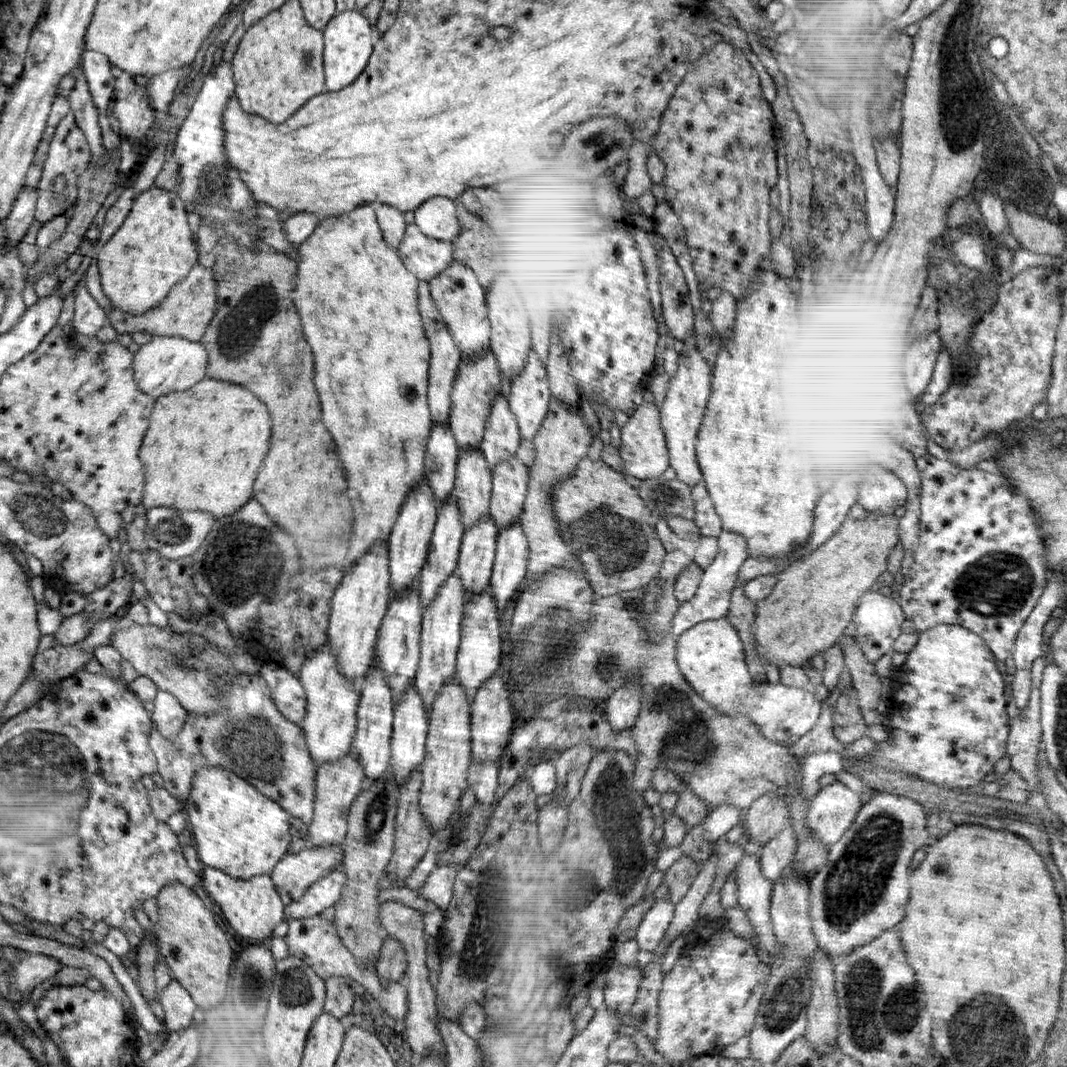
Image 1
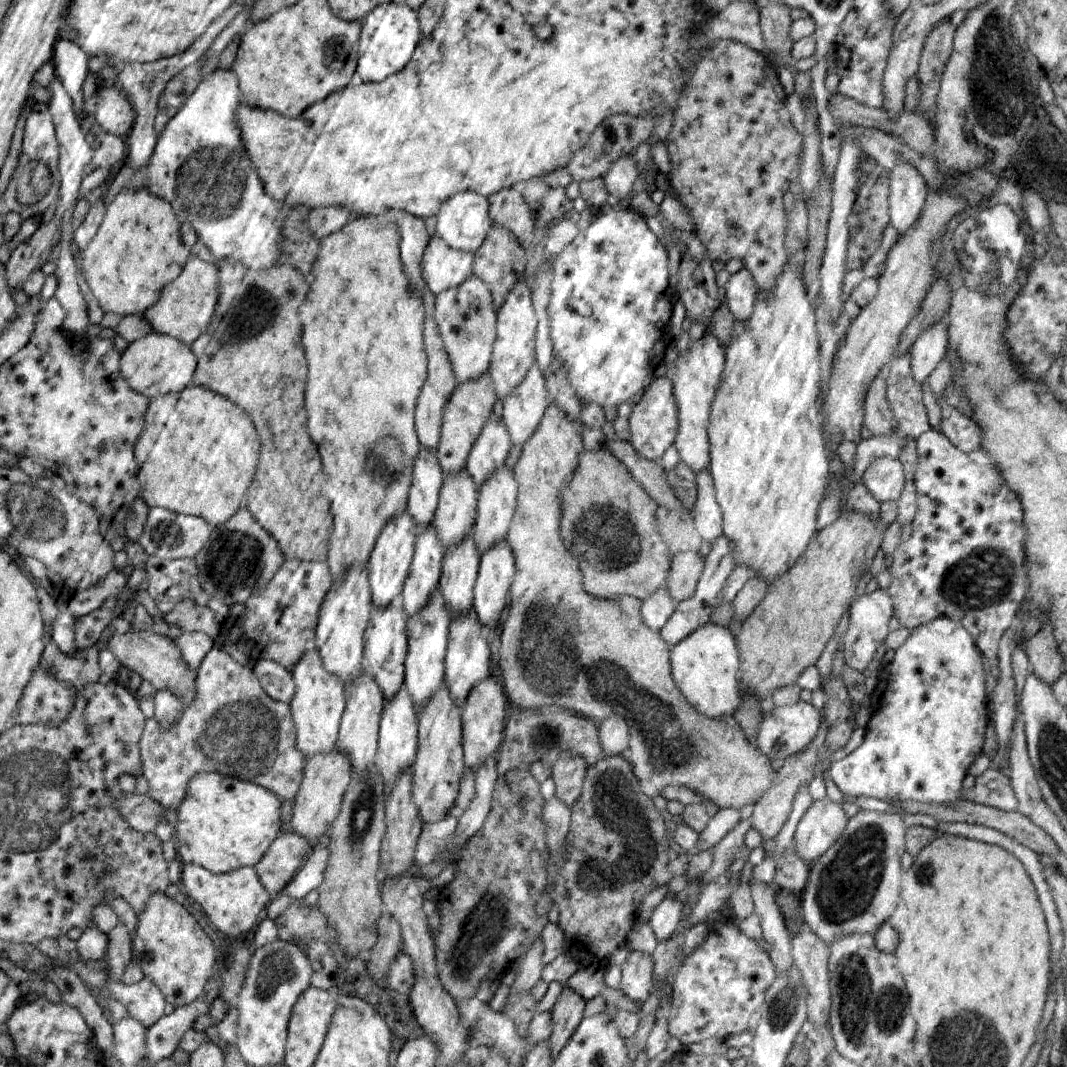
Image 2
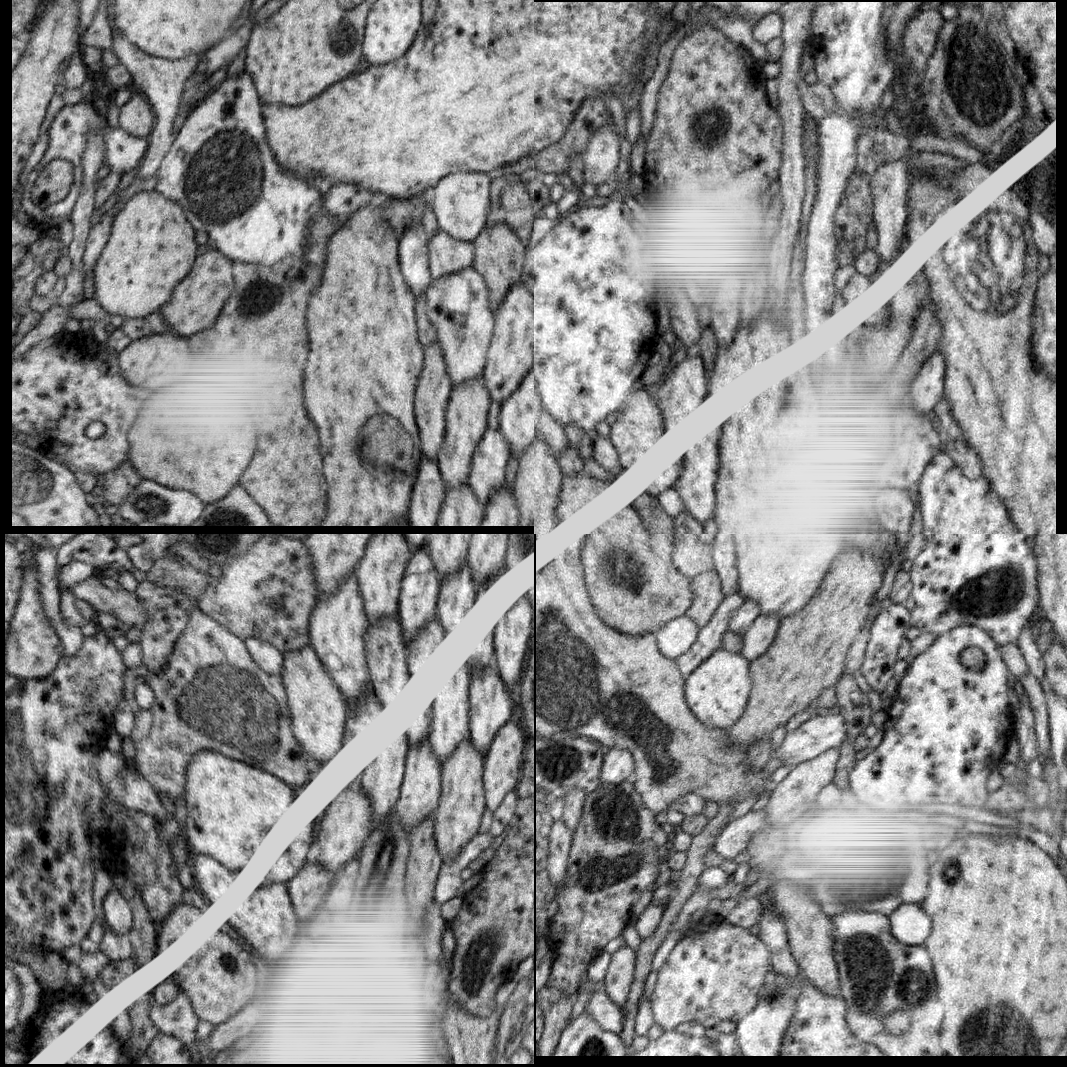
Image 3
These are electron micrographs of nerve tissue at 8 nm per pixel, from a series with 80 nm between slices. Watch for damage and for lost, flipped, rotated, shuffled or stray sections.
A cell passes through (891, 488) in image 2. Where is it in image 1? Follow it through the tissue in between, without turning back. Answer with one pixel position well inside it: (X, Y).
(882, 493)

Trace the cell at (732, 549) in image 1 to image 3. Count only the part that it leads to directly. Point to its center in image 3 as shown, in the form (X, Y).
(709, 640)

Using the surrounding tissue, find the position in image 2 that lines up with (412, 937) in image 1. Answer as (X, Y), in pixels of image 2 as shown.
(412, 903)

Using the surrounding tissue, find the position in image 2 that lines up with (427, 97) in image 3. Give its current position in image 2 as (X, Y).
(428, 117)

